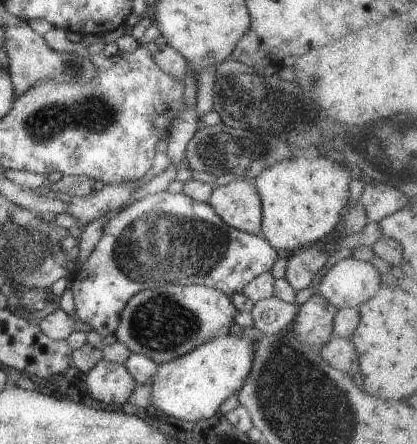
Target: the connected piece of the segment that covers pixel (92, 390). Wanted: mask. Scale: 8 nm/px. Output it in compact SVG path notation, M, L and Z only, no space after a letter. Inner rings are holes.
M100 359L87 373L88 392L96 400L122 406L134 392L136 382L125 364Z

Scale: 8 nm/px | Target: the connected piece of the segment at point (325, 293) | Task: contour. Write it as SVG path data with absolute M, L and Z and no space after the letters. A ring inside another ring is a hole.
M346 257L336 261L319 286L318 294L338 309L358 308L381 287L380 274L369 262Z

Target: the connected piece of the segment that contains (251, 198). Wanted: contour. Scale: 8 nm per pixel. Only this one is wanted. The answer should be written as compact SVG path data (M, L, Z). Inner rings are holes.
M239 180L216 186L207 202L225 224L248 234L260 235L261 198L252 182Z

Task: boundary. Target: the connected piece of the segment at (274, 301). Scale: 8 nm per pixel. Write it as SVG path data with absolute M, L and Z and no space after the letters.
M272 296L259 300L251 308L250 313L254 320L254 328L260 334L275 335L292 326L298 311L299 305L295 302L288 304Z

